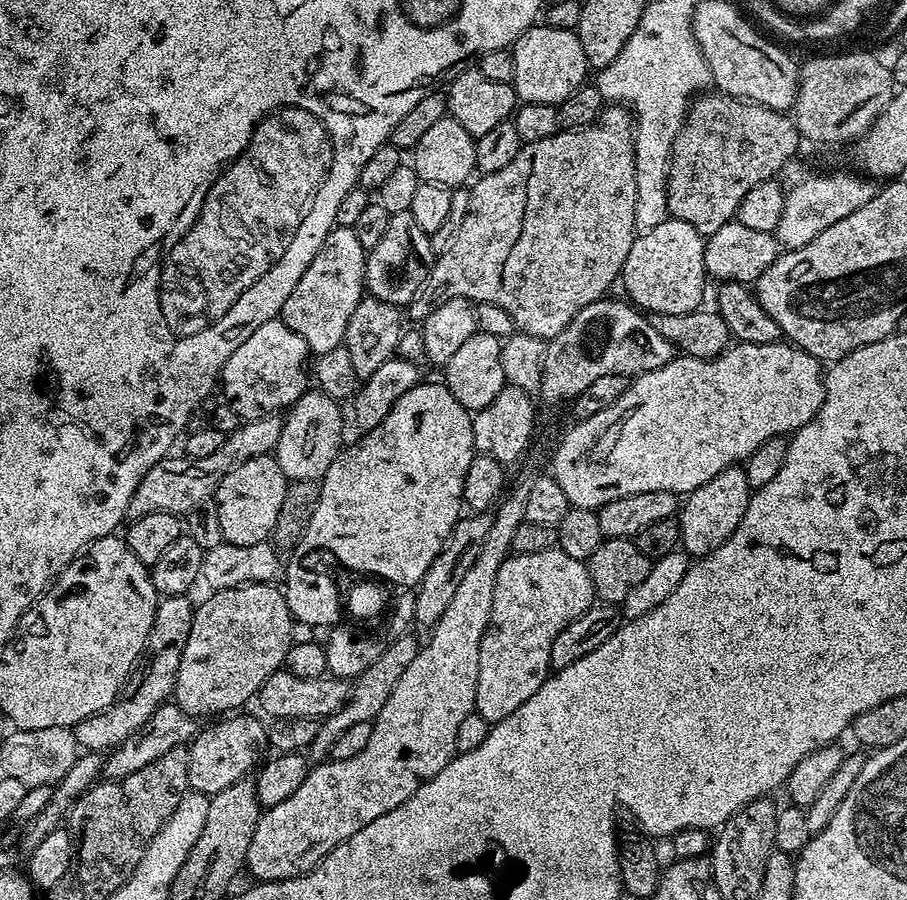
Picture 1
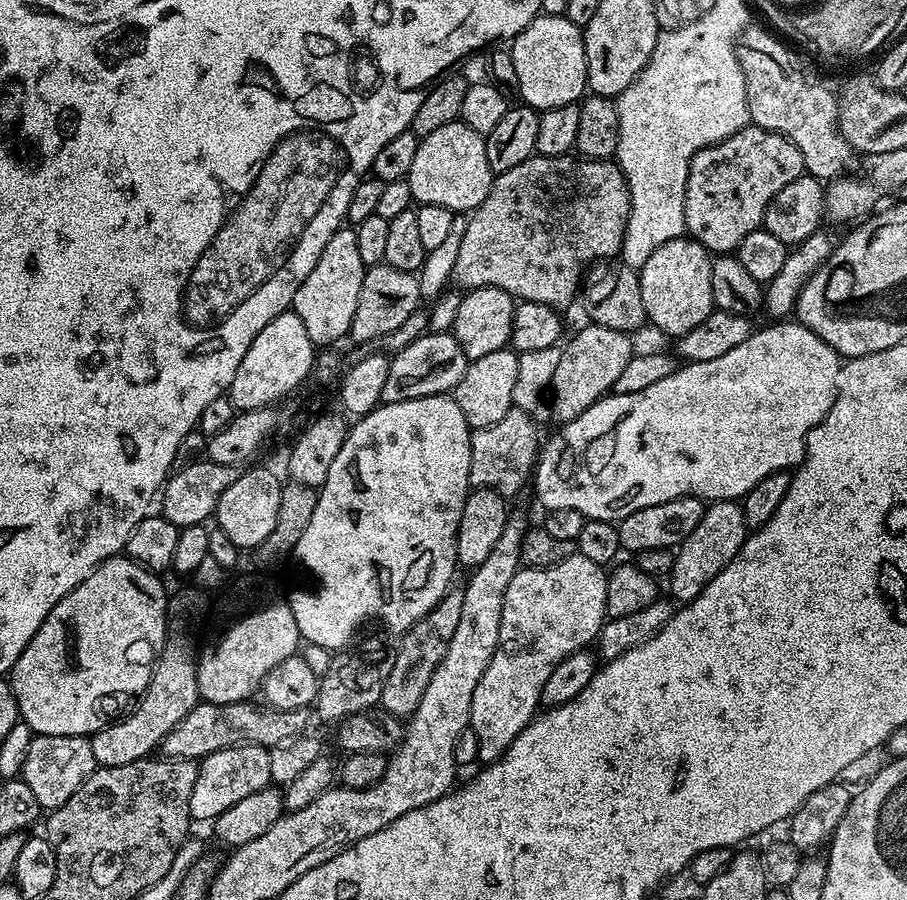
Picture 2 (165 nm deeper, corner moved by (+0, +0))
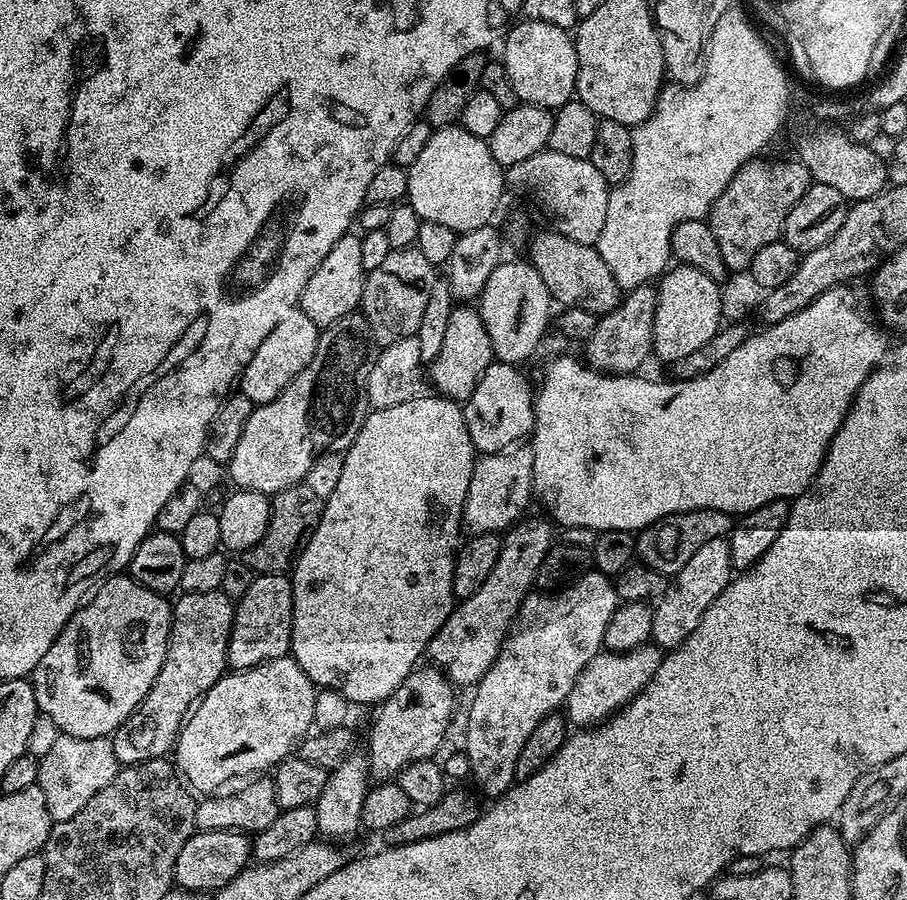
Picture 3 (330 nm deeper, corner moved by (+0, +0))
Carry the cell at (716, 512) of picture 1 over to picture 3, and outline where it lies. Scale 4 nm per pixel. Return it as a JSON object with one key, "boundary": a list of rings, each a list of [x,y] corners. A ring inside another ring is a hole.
{"boundary":[[[727,539],[711,540],[706,546],[698,546],[690,556],[690,562],[682,566],[676,575],[671,577],[668,589],[662,594],[660,600],[655,601],[652,613],[654,626],[652,627],[652,640],[662,650],[677,648],[694,630],[698,630],[698,622],[702,622],[702,614],[710,610],[710,602],[726,590],[731,582],[734,569],[730,562],[730,546]]]}

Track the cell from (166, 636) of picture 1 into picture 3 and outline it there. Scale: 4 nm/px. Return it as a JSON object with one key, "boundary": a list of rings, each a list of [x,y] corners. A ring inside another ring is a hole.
{"boundary":[[[222,591],[206,594],[185,592],[176,598],[172,604],[172,629],[168,635],[168,649],[162,662],[162,670],[158,670],[158,678],[154,678],[154,686],[150,686],[146,698],[142,698],[140,705],[128,715],[126,722],[116,727],[116,731],[110,737],[117,765],[141,764],[147,760],[167,757],[173,751],[176,738],[180,735],[180,728],[188,719],[188,713],[208,693],[210,686],[220,681],[229,667],[228,643],[236,613],[236,605],[232,599]]]}

